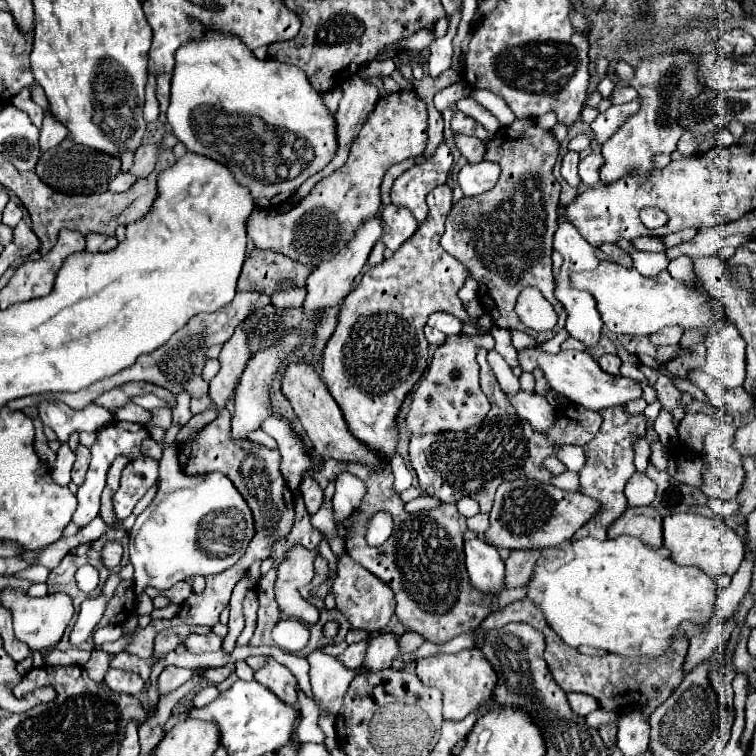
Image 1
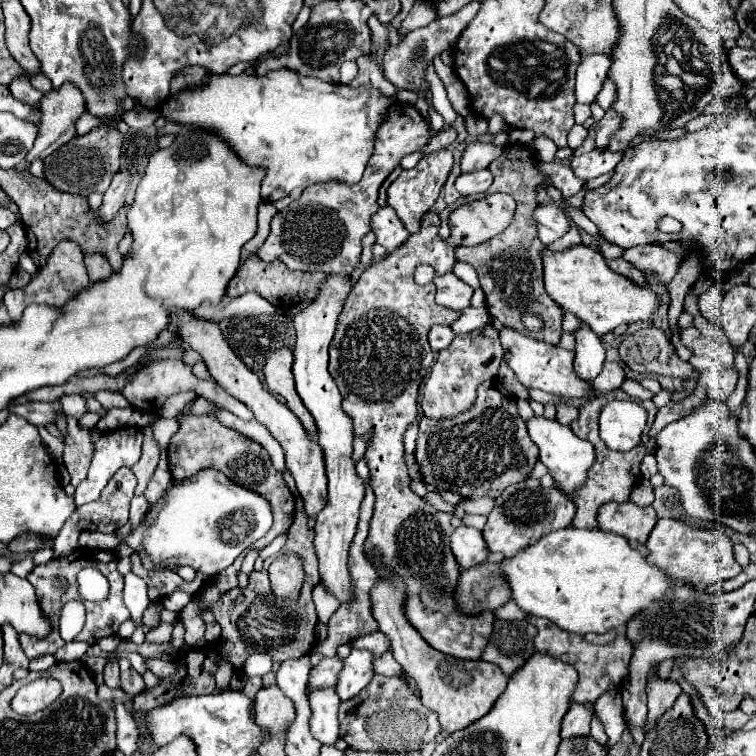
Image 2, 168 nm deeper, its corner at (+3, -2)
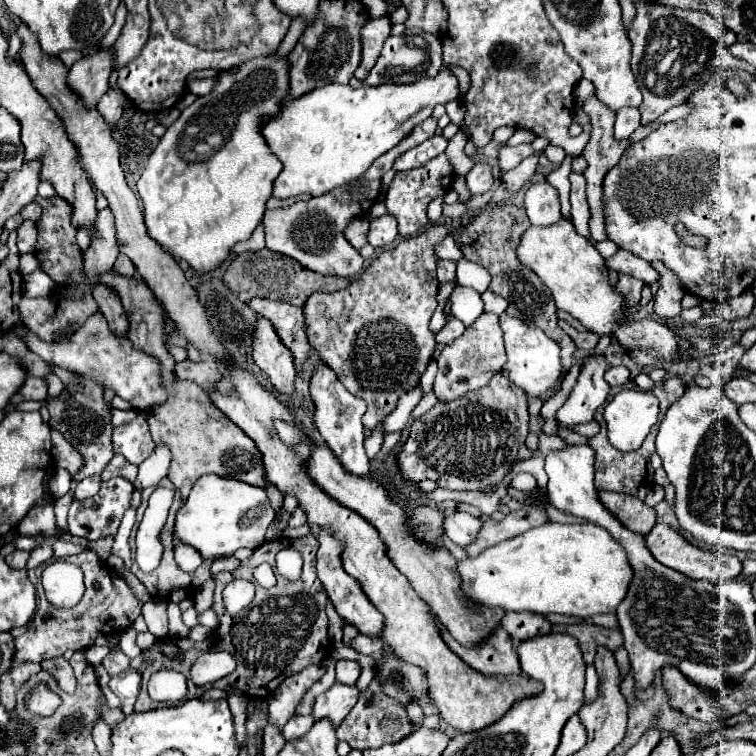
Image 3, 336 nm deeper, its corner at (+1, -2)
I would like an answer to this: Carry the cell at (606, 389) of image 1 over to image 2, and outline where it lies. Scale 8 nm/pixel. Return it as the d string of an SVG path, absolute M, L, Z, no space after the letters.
M504 327L500 333L500 343L504 347L504 359L514 369L518 381L526 387L536 387L552 395L560 395L566 399L588 399L594 395L592 383L582 381L574 371L574 351L566 351L562 347L548 345L544 341L526 337L514 329Z

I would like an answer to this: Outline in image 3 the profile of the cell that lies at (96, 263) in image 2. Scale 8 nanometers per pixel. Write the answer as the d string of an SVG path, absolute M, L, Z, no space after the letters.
M98 285L94 291L92 291L96 303L98 303L98 309L102 311L102 315L106 317L108 325L110 325L110 331L118 337L126 337L128 333L128 317L126 317L126 311L120 303L120 297L108 289L106 285Z

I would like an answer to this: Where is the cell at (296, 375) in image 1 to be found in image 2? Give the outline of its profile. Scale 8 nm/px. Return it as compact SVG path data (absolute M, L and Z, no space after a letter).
M280 349L270 355L270 359L264 365L264 377L270 393L278 395L296 417L300 417L304 429L310 435L316 435L316 423L314 417L308 413L304 403L300 401L296 387L294 387L294 375L292 375L292 365L294 365L294 355L290 349Z

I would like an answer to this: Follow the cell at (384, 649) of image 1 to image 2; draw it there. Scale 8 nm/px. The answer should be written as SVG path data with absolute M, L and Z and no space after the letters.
M352 647L352 653L344 659L344 669L340 671L338 685L336 685L336 691L342 701L352 699L372 681L374 659L376 659L376 655L372 651Z

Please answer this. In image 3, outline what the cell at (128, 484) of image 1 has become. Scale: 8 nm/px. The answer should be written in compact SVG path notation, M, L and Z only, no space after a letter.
M112 477L110 481L102 481L100 491L94 497L74 499L70 505L70 513L68 513L70 533L76 537L92 539L92 541L100 539L100 537L108 537L108 535L116 535L122 515L130 507L132 491L134 491L134 487L130 481L126 481L124 477Z

